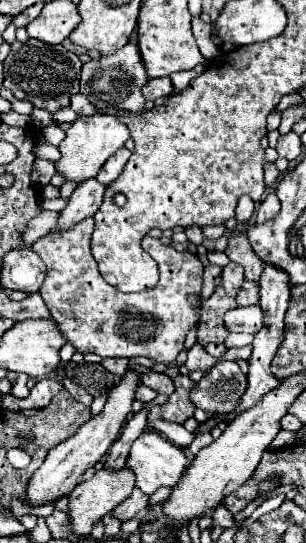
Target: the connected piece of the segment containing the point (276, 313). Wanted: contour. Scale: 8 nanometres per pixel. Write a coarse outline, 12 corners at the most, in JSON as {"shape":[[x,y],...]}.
{"shape":[[276,267],[260,277],[264,327],[254,335],[248,391],[240,409],[280,387],[270,363],[284,341],[288,277]]}

